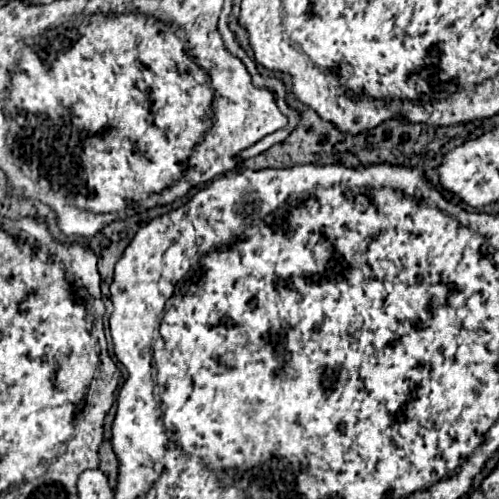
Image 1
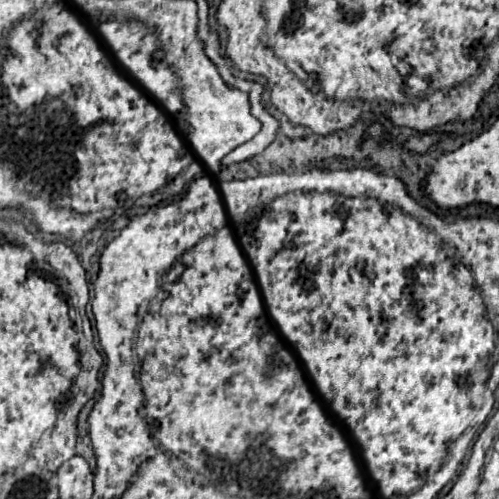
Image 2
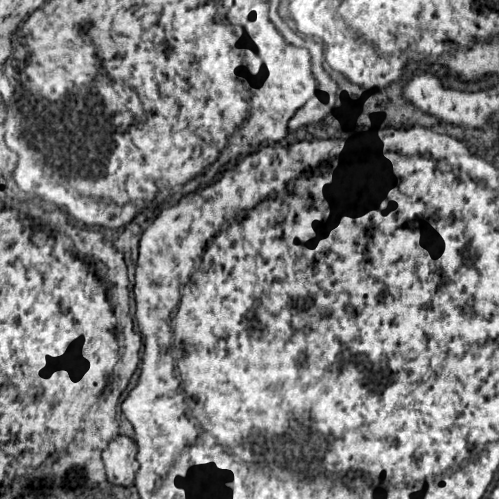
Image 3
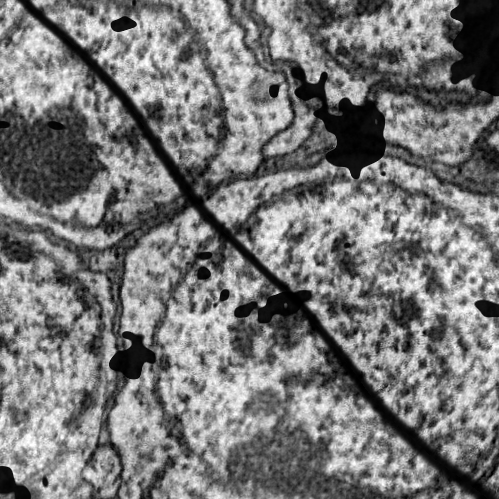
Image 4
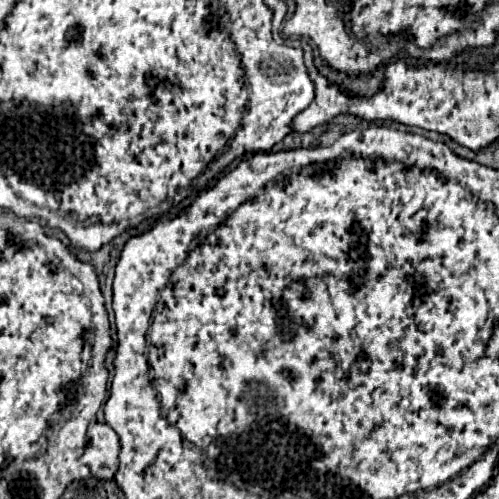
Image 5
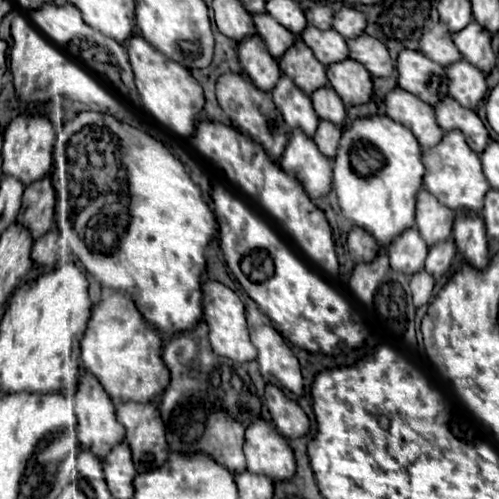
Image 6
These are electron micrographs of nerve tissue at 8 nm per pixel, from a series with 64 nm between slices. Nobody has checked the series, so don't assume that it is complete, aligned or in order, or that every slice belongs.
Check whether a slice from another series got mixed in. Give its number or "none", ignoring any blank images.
6

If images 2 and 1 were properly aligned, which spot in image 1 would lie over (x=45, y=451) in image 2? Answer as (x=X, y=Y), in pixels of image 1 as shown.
(x=60, y=458)

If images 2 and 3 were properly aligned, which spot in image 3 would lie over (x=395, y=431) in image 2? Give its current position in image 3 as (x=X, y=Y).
(x=465, y=387)

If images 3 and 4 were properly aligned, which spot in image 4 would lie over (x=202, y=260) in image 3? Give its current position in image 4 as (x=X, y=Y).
(x=187, y=278)

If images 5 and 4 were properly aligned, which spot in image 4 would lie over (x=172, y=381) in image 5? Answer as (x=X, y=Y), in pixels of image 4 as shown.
(x=175, y=391)

